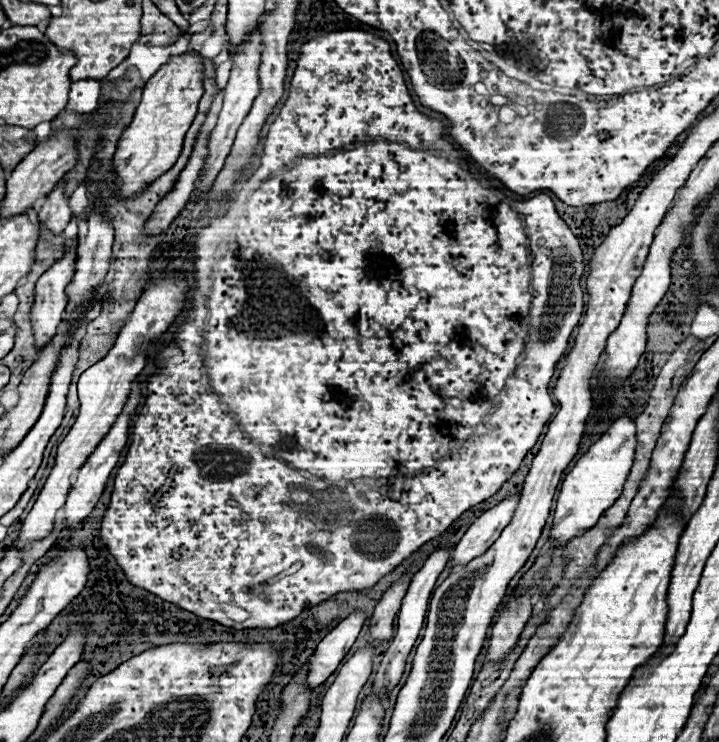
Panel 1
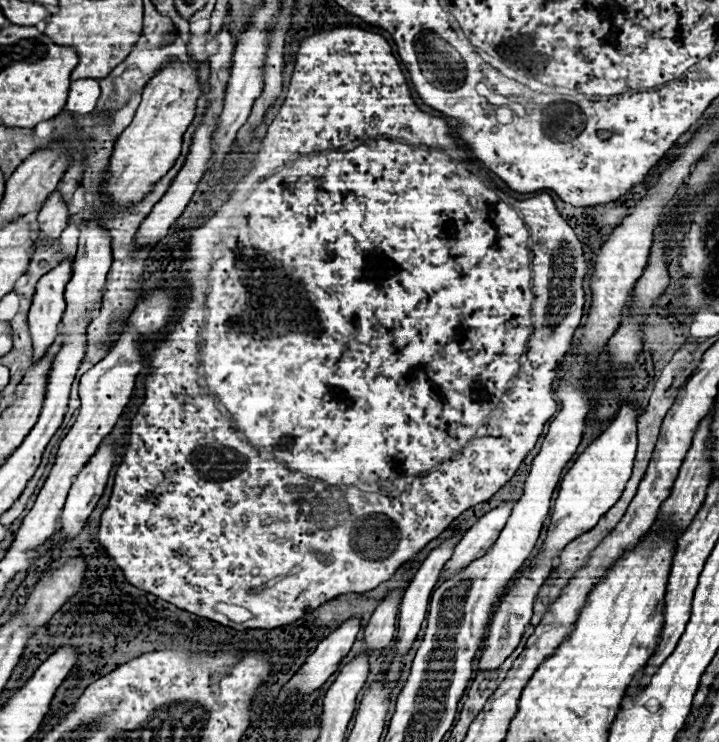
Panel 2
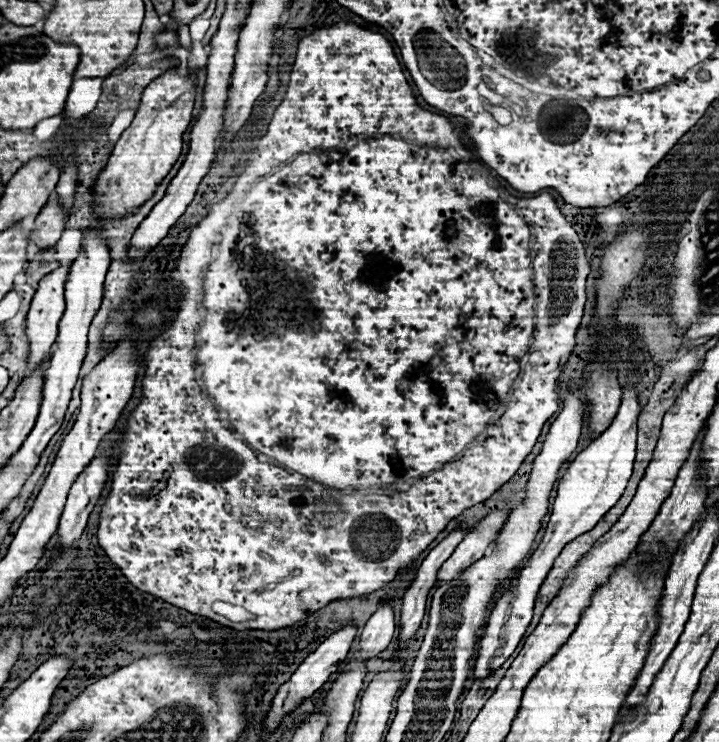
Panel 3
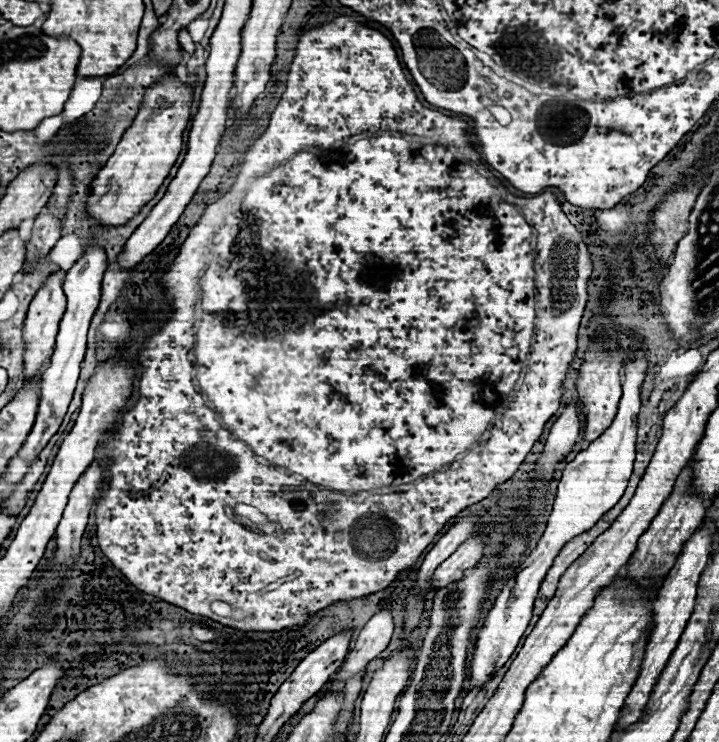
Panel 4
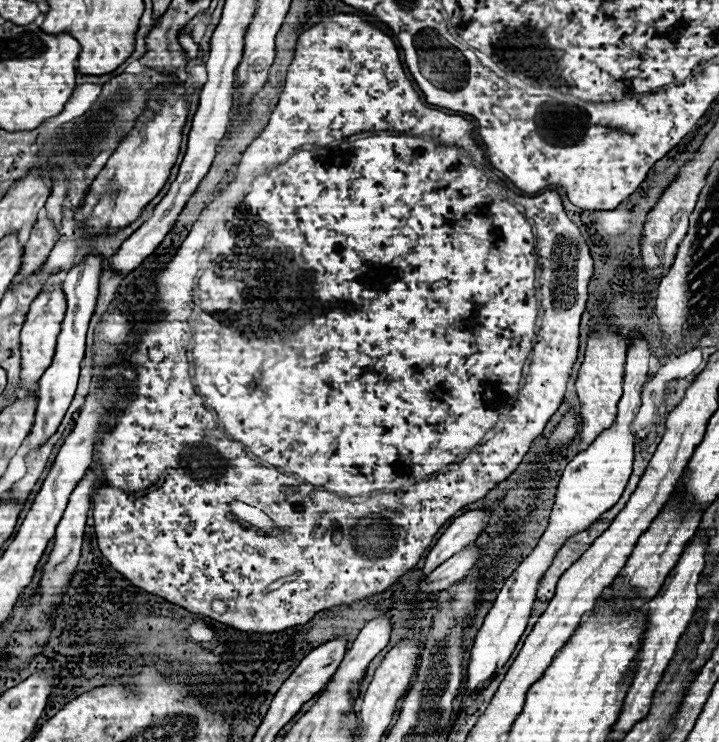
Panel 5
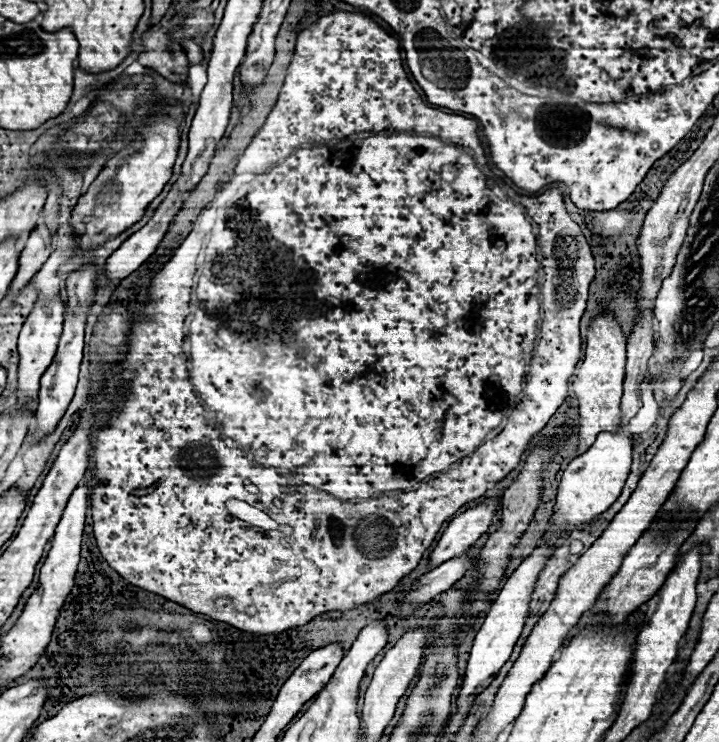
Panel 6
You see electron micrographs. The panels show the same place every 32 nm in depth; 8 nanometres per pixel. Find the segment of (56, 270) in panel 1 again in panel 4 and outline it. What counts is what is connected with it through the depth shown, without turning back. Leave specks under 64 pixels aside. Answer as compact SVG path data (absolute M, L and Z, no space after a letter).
M66 270L52 272L42 282L40 290L36 292L36 296L30 304L26 324L24 324L24 342L26 342L24 378L34 378L34 374L40 374L52 358L52 350L54 350L54 342L56 342L56 334L58 334L58 324L60 324L60 320L64 316L64 310L66 310L66 296L64 296L64 290L62 290L64 276L66 276Z

